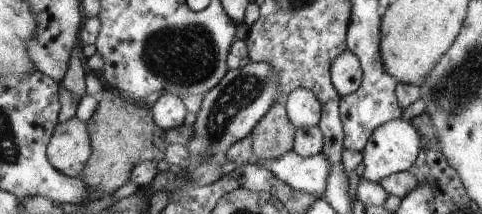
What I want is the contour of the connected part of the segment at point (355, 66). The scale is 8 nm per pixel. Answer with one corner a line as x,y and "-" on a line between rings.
349,48
339,54
330,68
331,78
338,93
347,96
355,92
362,81
362,68
359,59

